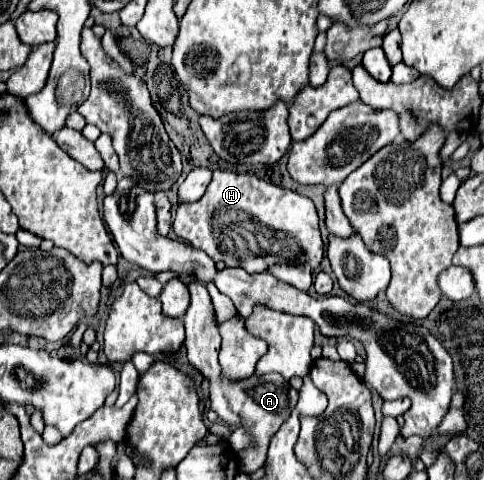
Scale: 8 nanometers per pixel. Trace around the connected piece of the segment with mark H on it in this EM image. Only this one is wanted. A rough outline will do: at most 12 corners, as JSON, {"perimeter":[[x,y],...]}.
{"perimeter":[[215,170],[173,230],[215,262],[321,264],[313,202]]}

